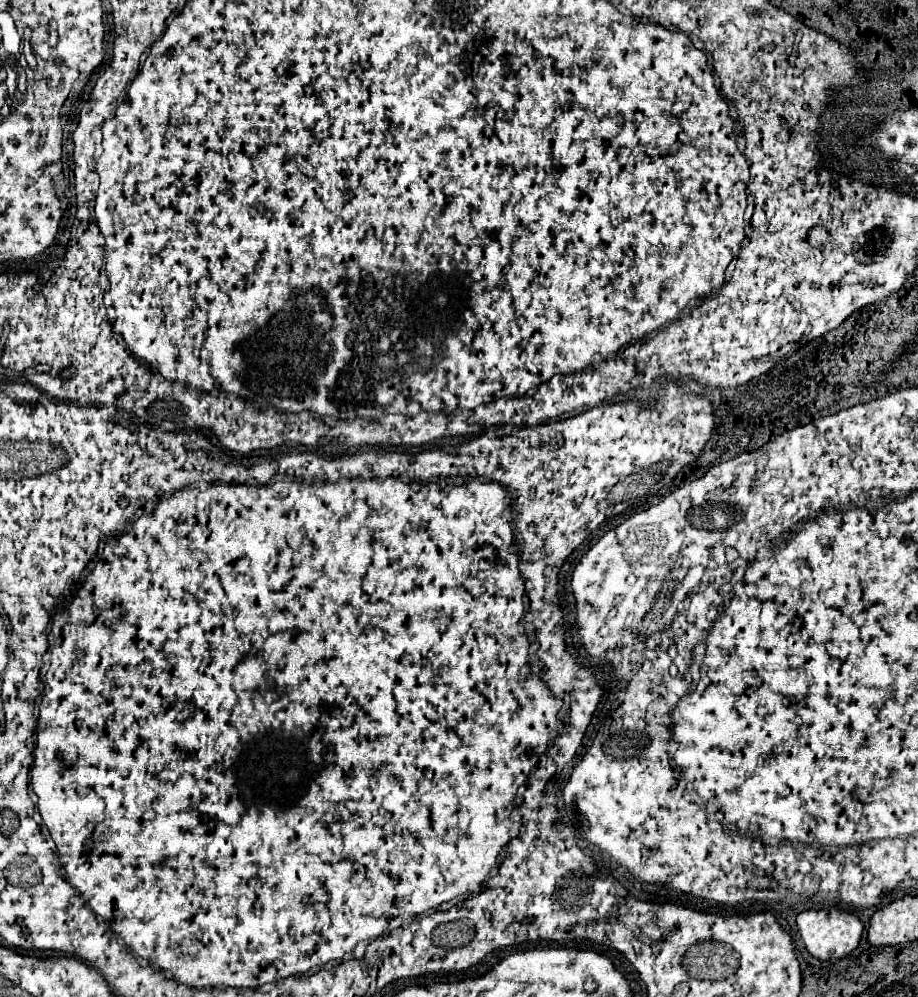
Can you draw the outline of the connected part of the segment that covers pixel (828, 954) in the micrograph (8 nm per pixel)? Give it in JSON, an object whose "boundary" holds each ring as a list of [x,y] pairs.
{"boundary":[[[820,908],[820,910],[804,910],[798,914],[796,918],[800,936],[808,948],[808,952],[814,958],[820,960],[830,960],[830,958],[844,958],[848,956],[860,942],[864,924],[860,922],[860,918],[852,912],[840,910],[840,908]]]}

